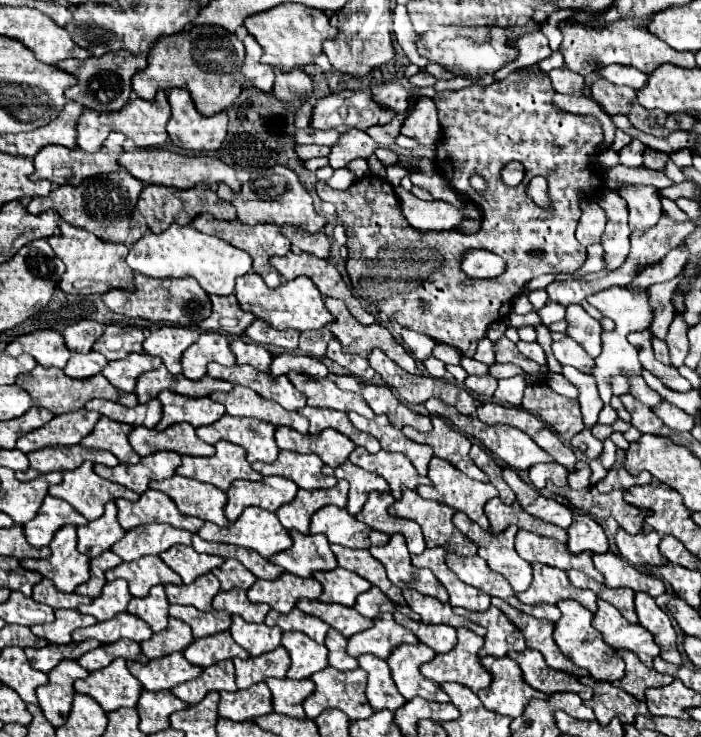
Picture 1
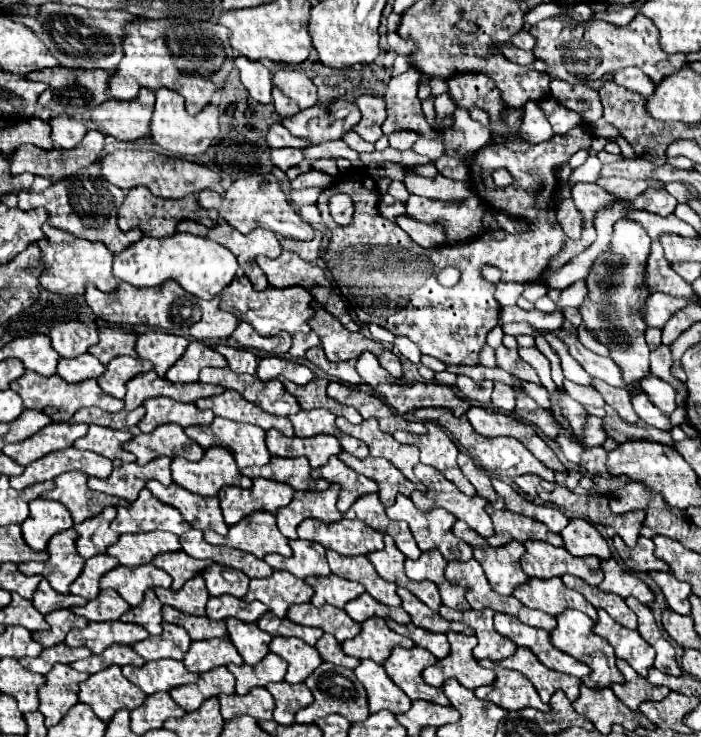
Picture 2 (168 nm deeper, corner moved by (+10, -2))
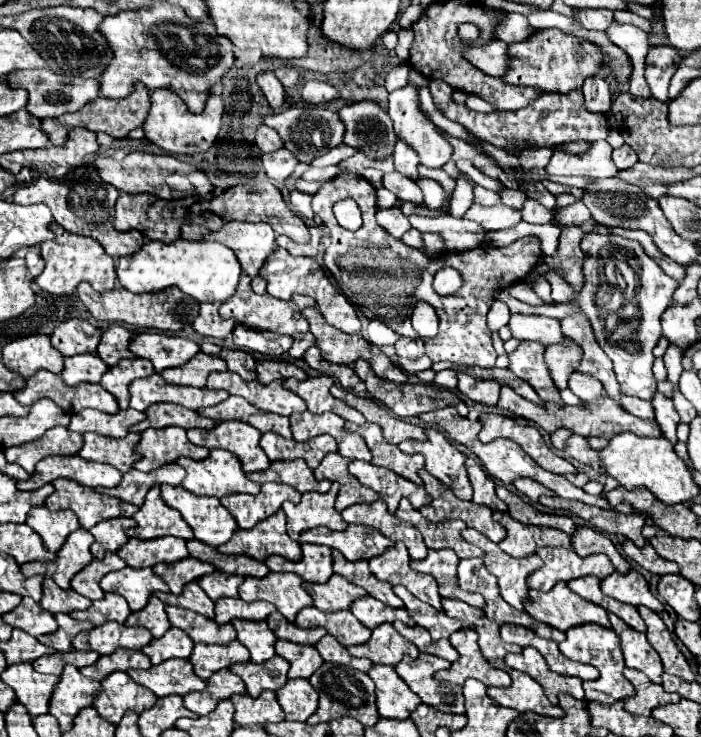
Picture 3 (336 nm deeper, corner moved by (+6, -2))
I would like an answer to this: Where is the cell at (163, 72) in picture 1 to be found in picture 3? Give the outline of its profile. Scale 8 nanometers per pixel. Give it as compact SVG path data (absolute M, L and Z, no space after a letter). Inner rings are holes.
M152 2L140 10L106 16L100 22L98 32L108 40L114 54L100 76L100 94L106 98L124 98L132 92L134 82L142 82L148 90L168 88L186 102L190 112L202 112L212 84L216 84L234 64L232 44L228 44L224 36L208 32L208 28L202 32L182 8L168 2Z

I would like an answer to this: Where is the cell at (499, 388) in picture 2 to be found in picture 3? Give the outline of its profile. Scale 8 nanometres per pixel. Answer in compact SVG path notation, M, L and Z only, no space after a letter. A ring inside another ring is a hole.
M502 386L496 406L502 408L502 410L510 410L518 418L534 422L536 426L540 426L548 434L552 434L560 428L566 428L566 430L570 430L574 434L580 434L580 436L586 436L586 438L588 436L604 436L606 438L608 434L602 432L602 424L612 424L612 434L618 434L620 430L628 430L628 432L634 432L638 436L662 436L662 432L660 432L660 428L656 428L654 420L640 420L632 414L620 414L620 404L616 404L608 396L602 396L602 398L592 400L592 402L580 402L578 406L566 406L566 404L560 406L556 402L546 402L546 400L540 400L540 402L526 400L526 398L518 396L510 386Z

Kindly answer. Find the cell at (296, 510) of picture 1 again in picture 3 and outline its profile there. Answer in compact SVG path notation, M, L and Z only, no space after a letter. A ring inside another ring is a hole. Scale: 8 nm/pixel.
M332 482L332 488L326 494L308 492L302 494L300 504L284 502L282 510L288 516L288 536L292 536L292 540L298 540L298 536L304 530L318 526L326 526L330 530L344 530L348 524L334 508L336 492L338 492L338 484Z

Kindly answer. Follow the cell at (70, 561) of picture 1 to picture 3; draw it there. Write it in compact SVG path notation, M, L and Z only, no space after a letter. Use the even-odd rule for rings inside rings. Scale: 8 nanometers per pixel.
M78 528L76 532L72 532L64 546L60 548L60 552L56 554L56 560L52 562L28 562L20 566L20 572L28 578L28 576L48 576L52 578L60 588L68 590L70 588L70 580L74 578L74 574L78 574L82 568L86 568L92 562L92 554L90 554L90 546L94 542L94 536L84 530Z

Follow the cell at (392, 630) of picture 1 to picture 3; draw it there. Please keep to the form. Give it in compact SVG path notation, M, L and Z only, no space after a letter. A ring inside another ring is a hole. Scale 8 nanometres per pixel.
M380 624L372 630L372 638L368 644L362 646L350 646L348 652L358 658L368 658L374 664L386 664L386 666L396 666L404 656L416 658L420 652L404 640L392 624Z

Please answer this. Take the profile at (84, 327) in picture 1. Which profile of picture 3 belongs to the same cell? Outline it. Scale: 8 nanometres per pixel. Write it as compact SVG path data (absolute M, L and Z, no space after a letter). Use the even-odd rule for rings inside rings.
M66 320L52 332L52 346L62 356L94 354L100 344L100 330L86 320Z

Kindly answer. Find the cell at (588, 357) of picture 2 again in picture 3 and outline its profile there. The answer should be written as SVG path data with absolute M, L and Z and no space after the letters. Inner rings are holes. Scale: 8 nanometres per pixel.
M512 314L508 328L514 338L518 340L536 340L544 346L558 344L562 340L560 322L546 316L526 316L526 314Z

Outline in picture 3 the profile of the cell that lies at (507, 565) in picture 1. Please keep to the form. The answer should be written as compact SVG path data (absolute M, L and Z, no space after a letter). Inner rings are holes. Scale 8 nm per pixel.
M466 528L462 532L462 538L478 546L480 550L484 550L484 566L488 572L492 572L498 578L498 586L504 600L522 612L524 604L528 602L526 578L542 566L542 560L538 558L538 554L528 556L528 560L512 560L512 556L502 552L498 544L494 544L474 528Z

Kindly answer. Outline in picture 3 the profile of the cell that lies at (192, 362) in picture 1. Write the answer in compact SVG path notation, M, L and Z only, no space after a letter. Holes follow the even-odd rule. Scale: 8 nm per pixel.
M198 352L188 364L184 364L184 368L168 368L160 372L160 376L170 384L204 388L208 374L216 370L226 370L224 360L220 360L218 356L208 356L204 352Z

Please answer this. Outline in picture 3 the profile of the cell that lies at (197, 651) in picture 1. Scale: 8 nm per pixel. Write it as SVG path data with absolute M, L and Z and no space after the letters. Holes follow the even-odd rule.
M234 640L232 644L218 646L218 644L196 644L194 652L190 656L190 662L194 666L194 674L202 680L208 680L214 672L228 668L236 662L248 662L250 654L248 650Z

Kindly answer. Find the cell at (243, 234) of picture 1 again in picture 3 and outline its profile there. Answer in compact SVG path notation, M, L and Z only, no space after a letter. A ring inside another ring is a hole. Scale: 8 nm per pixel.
M226 222L218 232L210 234L210 240L228 246L236 254L238 262L242 264L242 270L252 278L252 290L256 294L266 292L264 280L258 278L258 270L276 246L274 230L268 224ZM256 284L260 286L256 288Z

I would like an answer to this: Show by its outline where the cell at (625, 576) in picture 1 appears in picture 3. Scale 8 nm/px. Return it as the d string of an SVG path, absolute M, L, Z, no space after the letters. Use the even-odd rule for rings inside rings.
M630 570L628 574L614 572L612 576L602 580L602 592L610 598L616 598L624 604L632 606L646 606L654 612L662 612L664 604L650 592L648 582L644 576L636 570Z

